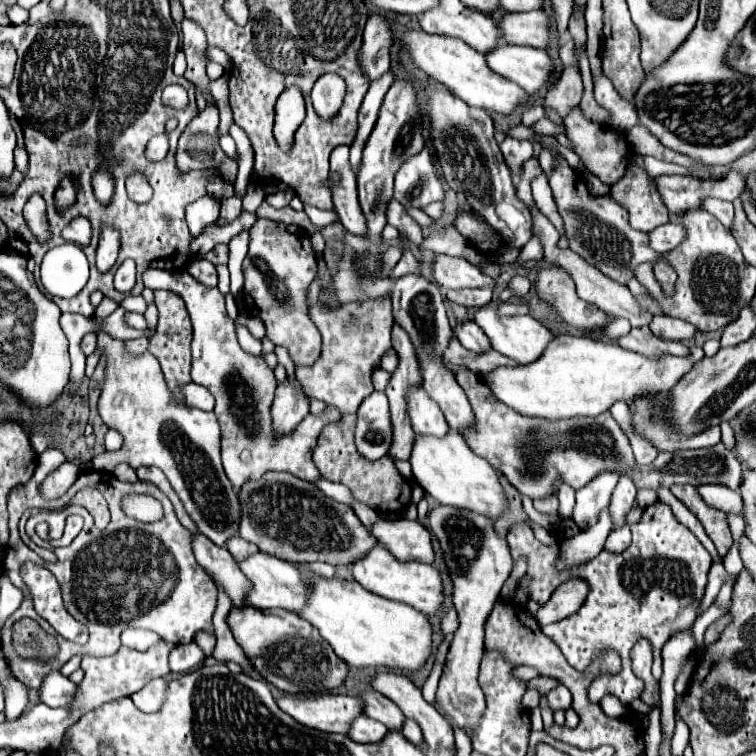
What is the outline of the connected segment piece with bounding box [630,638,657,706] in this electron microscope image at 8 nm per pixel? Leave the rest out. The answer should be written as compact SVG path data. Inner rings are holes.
M641 638L632 648L630 656L634 674L644 682L644 690L641 694L641 700L652 706L656 701L653 693L656 691L657 681L651 673L653 653L650 641Z

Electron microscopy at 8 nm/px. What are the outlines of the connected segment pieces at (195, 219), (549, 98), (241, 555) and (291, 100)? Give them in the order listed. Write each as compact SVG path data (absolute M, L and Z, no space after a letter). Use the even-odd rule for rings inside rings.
M203 196L201 200L187 206L187 224L191 234L197 238L207 224L213 224L219 218L219 200Z
M571 66L571 68L565 68L557 84L551 90L547 90L543 106L553 108L563 120L571 112L571 108L579 106L581 96L583 96L583 82L577 72L577 66Z
M239 536L231 538L231 540L225 544L225 548L233 554L233 558L235 558L237 562L243 562L247 556L251 556L251 554L257 554L257 552L259 552L259 548L257 548L255 544L245 542L245 540L243 540L243 538L239 538Z
M287 88L277 100L277 114L275 114L275 140L283 150L289 150L293 142L293 134L303 122L305 116L305 102L297 88Z

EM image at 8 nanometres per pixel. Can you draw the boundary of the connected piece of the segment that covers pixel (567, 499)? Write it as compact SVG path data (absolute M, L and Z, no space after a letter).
M563 484L559 488L557 498L559 498L559 516L563 520L571 518L571 512L573 512L573 506L575 506L575 490L573 488L567 488L567 484Z

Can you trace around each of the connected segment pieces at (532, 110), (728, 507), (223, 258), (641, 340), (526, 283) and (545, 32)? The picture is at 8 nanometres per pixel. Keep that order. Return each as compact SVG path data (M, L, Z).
M531 104L525 112L523 112L523 118L521 118L521 124L531 128L537 120L541 120L545 116L545 110L539 106L539 104Z
M705 484L705 486L699 486L699 494L703 496L703 500L707 500L707 504L719 510L743 516L743 498L735 490L725 488L721 484Z
M217 244L207 254L207 260L211 260L213 264L227 264L227 258L229 258L229 246L227 244Z
M641 326L641 328L631 328L629 334L619 336L617 344L625 350L633 350L633 352L643 352L645 356L661 356L661 354L673 354L673 356L685 356L689 352L687 346L683 346L681 342L673 342L673 340L661 340L657 338L649 326Z
M515 276L509 283L517 298L522 299L531 289L531 282L526 276Z
M543 10L533 12L517 12L507 14L501 24L501 34L507 44L517 46L533 46L533 48L547 48L549 46L549 16Z

